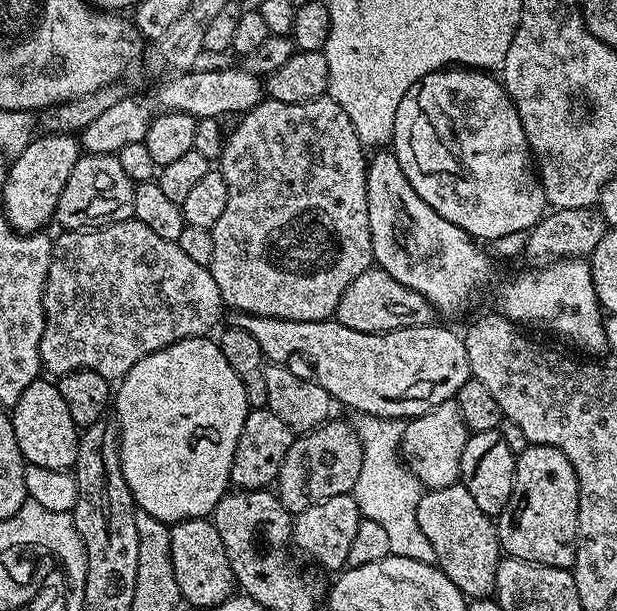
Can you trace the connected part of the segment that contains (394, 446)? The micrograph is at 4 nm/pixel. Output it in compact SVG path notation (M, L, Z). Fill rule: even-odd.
M362 414L356 420L358 422L355 422L355 429L363 448L363 468L359 468L359 480L355 480L352 496L361 510L361 517L375 520L375 524L380 524L387 531L391 543L390 554L403 556L407 560L436 563L435 548L431 548L431 540L423 536L423 528L419 528L417 523L417 509L423 493L421 481L399 457L401 437L405 432L404 425L395 418L376 418L370 414Z

